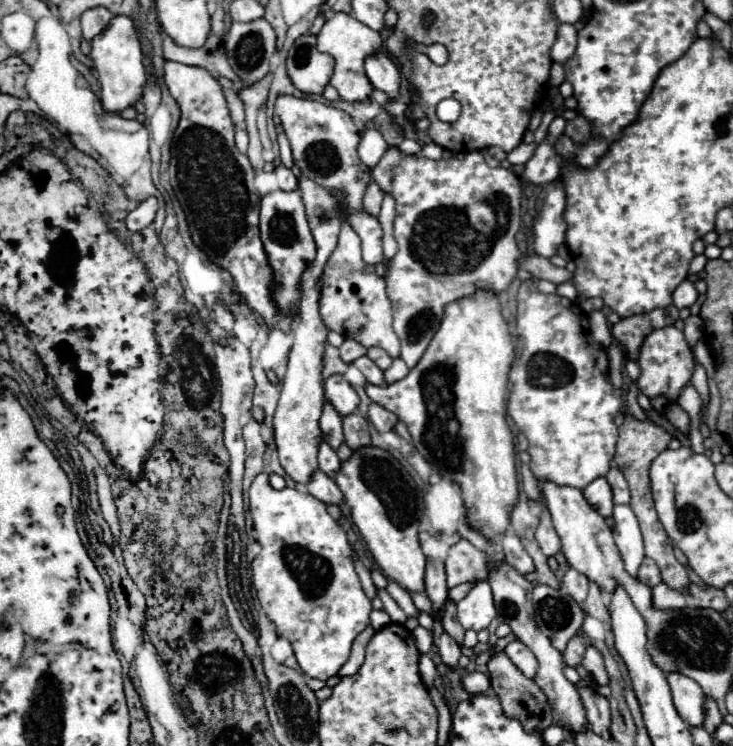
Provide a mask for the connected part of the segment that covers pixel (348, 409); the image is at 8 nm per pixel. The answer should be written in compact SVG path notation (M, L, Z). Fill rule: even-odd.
M331 375L325 379L325 397L335 405L335 409L339 409L341 415L353 413L359 405L357 391L343 379L343 375Z

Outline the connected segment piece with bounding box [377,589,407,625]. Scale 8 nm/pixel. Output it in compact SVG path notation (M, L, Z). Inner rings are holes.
M377 589L377 595L381 597L381 601L383 601L383 609L389 613L389 617L391 617L391 621L395 621L395 623L405 623L407 621L407 617L405 617L405 613L401 611L401 607L393 601L393 597L387 593L387 591L383 591L383 589Z

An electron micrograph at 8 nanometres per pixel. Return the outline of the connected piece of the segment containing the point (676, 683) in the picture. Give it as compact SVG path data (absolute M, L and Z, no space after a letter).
M669 671L667 673L667 683L671 687L671 695L673 695L673 703L677 713L689 723L689 725L703 725L703 689L691 681L689 677L677 673L677 671Z

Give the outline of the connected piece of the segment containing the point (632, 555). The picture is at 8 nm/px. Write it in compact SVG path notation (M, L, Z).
M615 505L613 509L613 519L615 519L615 529L613 529L613 539L619 549L619 555L625 563L625 571L637 579L639 565L645 557L643 551L643 537L639 531L639 523L635 513L631 511L629 505Z

